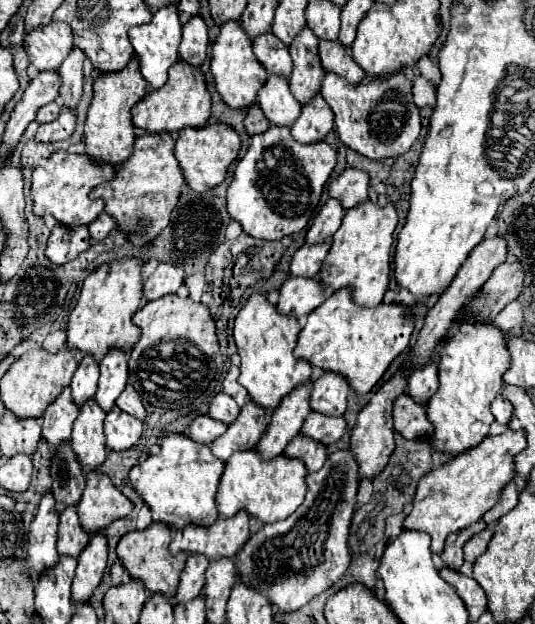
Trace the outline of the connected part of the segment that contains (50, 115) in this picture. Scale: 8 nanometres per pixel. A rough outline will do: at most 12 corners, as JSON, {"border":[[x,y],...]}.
{"border":[[57,101],[37,111],[37,123],[51,123],[59,117]]}

